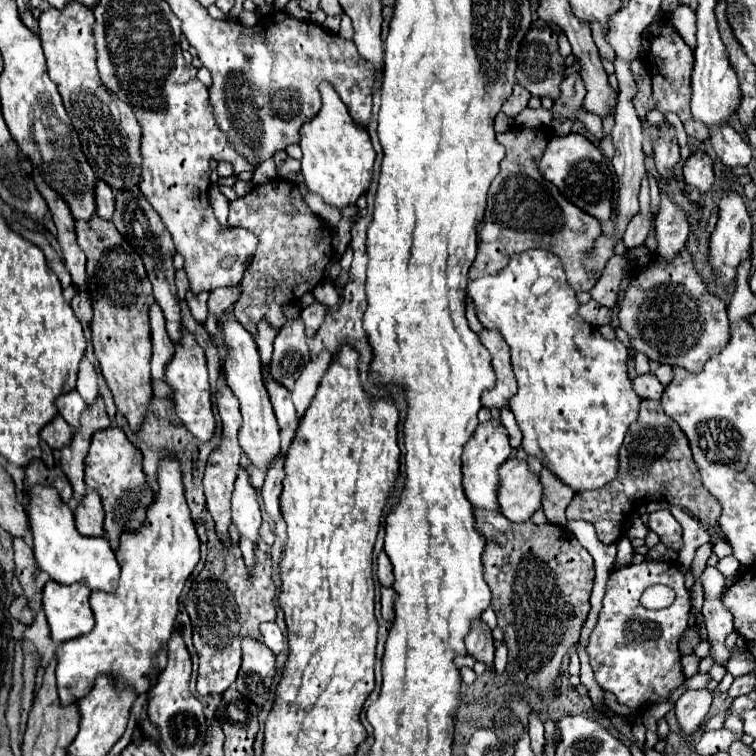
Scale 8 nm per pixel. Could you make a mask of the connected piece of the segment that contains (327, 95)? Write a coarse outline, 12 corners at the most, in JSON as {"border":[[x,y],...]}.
{"border":[[333,86],[301,126],[311,194],[343,210],[367,192],[375,150]]}

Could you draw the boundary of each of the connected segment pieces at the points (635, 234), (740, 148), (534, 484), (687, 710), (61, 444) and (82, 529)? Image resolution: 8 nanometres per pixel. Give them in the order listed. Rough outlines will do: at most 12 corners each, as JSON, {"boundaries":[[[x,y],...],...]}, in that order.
{"boundaries":[[[645,175],[637,218],[623,234],[627,248],[645,244],[651,232],[650,187]],[[731,126],[711,130],[727,168],[747,166],[753,150]],[[527,460],[499,466],[501,514],[529,520],[543,484]],[[687,690],[675,704],[685,736],[697,732],[711,708],[709,690]],[[53,418],[41,430],[41,438],[53,450],[71,444],[73,428]],[[87,492],[75,510],[83,536],[105,536],[99,494]]]}

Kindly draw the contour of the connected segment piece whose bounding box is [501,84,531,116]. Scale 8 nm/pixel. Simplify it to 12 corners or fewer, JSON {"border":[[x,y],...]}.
{"border":[[515,84],[513,94],[505,100],[503,112],[517,116],[531,94]]}

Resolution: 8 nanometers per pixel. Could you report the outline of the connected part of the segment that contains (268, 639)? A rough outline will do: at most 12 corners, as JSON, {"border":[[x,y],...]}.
{"border":[[275,622],[261,624],[263,644],[279,654],[285,648],[283,632]]}

